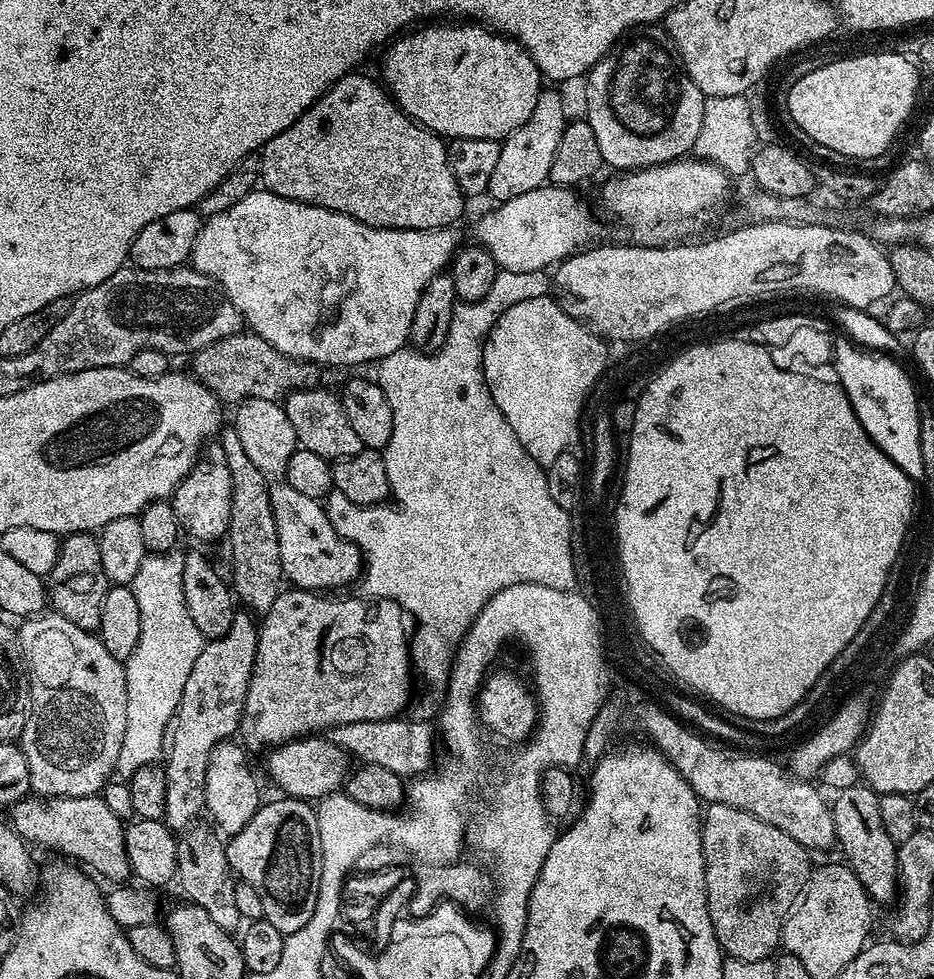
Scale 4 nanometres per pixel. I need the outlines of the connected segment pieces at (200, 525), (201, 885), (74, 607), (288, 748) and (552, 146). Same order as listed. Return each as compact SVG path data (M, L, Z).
M212 442L203 449L202 455L181 480L170 497L174 514L181 529L196 540L216 540L225 535L230 522L230 466L226 466L226 454L219 442Z
M189 826L183 829L179 837L176 845L176 880L191 903L206 910L206 914L210 914L210 918L214 918L214 922L218 922L222 930L235 933L242 924L238 905L234 903L234 890L238 880L228 864L225 841L211 827L210 829L196 827Z
M87 532L65 535L60 546L60 553L56 559L56 565L50 569L46 577L46 600L50 605L51 611L66 617L74 626L80 628L81 633L95 633L100 626L102 602L109 587L106 574L102 570L100 546L97 537Z
M310 734L286 744L278 744L267 753L268 776L281 788L283 795L297 800L319 802L333 795L336 788L345 783L350 775L350 756L334 742L325 740L323 735Z
M541 90L538 102L534 102L534 114L530 114L528 121L518 126L518 130L504 137L494 174L490 174L487 195L493 196L493 201L503 202L518 194L545 187L549 183L550 165L554 162L554 153L558 150L565 123L563 98L556 92Z

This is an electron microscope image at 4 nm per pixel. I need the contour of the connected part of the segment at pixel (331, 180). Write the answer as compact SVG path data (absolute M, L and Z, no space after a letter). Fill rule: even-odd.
M353 70L348 75L335 80L332 87L327 92L323 92L314 103L282 134L270 138L264 143L260 158L260 178L263 187L267 191L278 194L287 200L297 200L303 204L313 204L319 208L329 208L335 212L346 214L363 224L369 224L375 228L417 228L426 230L427 228L446 228L455 225L455 220L464 212L465 193L460 191L458 182L454 178L452 168L448 164L448 150L445 141L437 136L435 132L420 127L416 121L409 118L402 111L395 100L388 94L387 88L383 83L371 80L368 76L359 76L359 71Z

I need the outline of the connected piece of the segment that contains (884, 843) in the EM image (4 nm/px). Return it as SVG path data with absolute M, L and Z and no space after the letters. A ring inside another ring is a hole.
M860 782L849 788L839 789L835 796L836 801L832 800L830 807L836 827L836 844L844 851L843 859L858 878L858 882L862 882L862 886L868 891L869 900L877 905L884 904L898 892L898 845L892 841L890 834L886 834L886 826L882 826L880 796Z

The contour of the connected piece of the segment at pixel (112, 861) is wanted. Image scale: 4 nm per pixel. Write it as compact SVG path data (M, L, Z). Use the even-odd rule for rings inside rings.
M29 794L17 804L11 805L11 812L11 828L29 845L41 844L44 848L57 848L58 851L73 856L68 858L77 865L85 864L80 866L93 868L88 870L95 873L101 881L124 882L127 881L124 879L129 879L128 855L124 849L125 825L109 810L99 795L64 794L59 798L41 798Z

